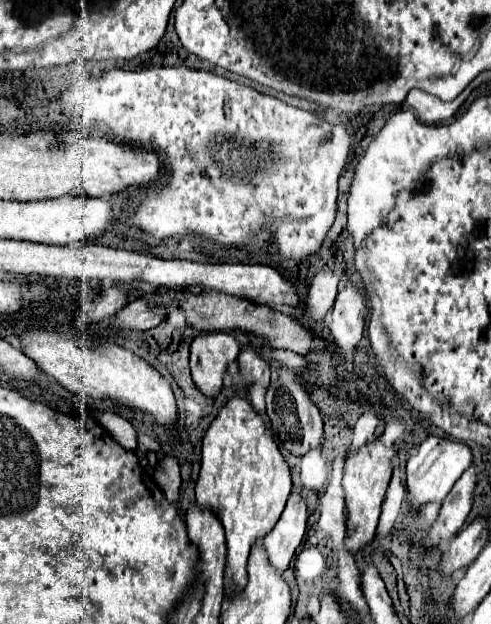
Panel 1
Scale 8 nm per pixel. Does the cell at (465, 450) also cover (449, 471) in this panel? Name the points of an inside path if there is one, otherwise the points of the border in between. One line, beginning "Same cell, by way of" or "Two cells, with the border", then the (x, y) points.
Same cell, by way of (461, 462)

